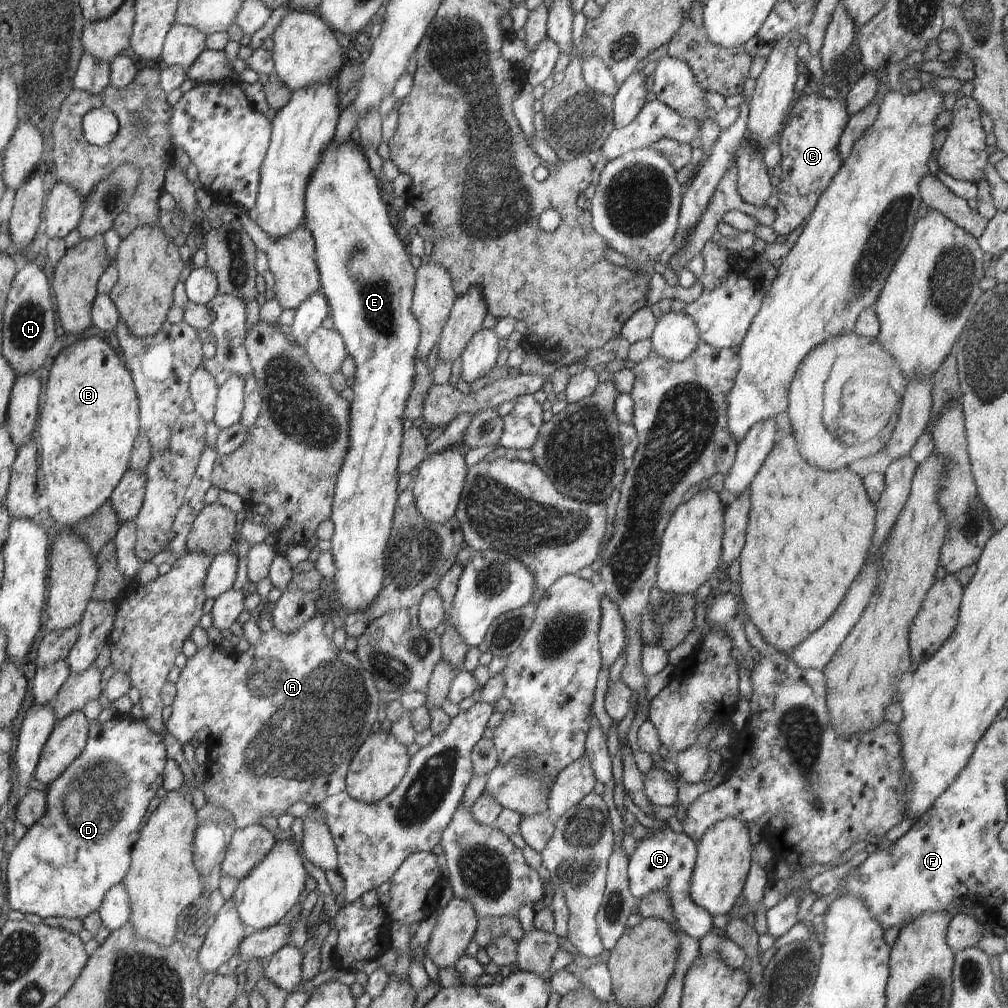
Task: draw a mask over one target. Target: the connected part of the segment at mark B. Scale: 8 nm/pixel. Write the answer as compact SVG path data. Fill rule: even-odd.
M83 335L62 349L50 368L44 398L37 437L40 441L39 466L49 500L45 516L51 516L51 522L58 529L73 528L111 498L112 491L129 469L133 444L141 430L139 398L123 359L98 335Z

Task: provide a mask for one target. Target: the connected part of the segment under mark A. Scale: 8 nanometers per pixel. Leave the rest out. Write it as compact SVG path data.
M320 610L318 614L312 615L307 621L304 621L304 624L301 624L295 631L283 633L278 628L272 627L271 630L262 632L260 641L255 645L250 645L248 650L243 653L235 650L230 653L223 653L216 644L210 642L204 648L198 649L194 656L188 658L175 683L177 693L174 702L171 704L172 714L165 724L165 728L182 745L194 742L195 734L202 728L211 730L208 742L209 758L207 760L206 780L203 783L206 783L206 786L201 785L200 789L206 795L206 802L224 807L233 816L236 829L259 824L262 816L278 818L296 802L306 802L306 804L310 804L311 808L314 808L328 797L344 792L347 789L345 778L347 777L348 767L355 757L356 751L362 746L367 736L372 733L372 724L376 722L381 701L380 692L376 689L372 675L365 668L362 668L362 663L355 653L338 649L334 645L333 639L324 633L325 621L326 619Z

